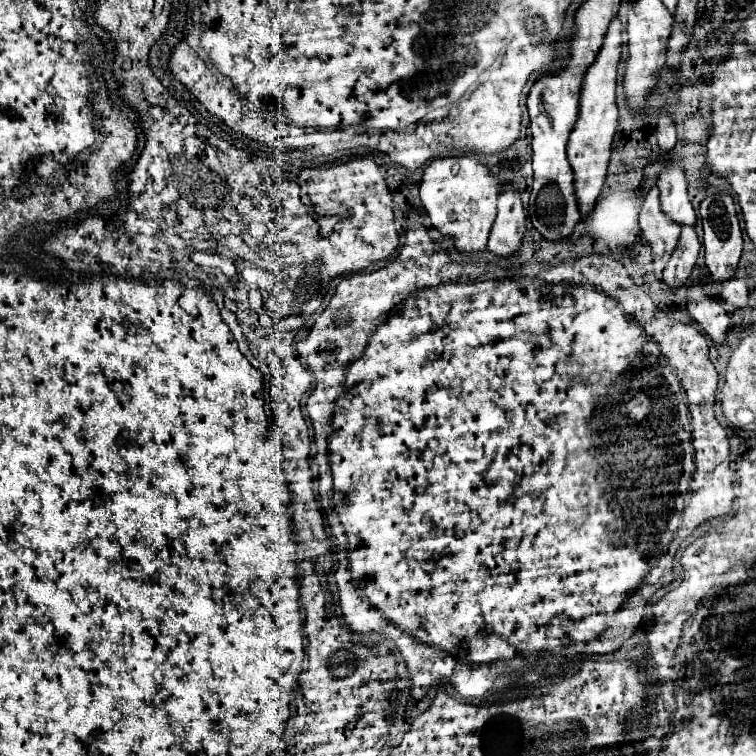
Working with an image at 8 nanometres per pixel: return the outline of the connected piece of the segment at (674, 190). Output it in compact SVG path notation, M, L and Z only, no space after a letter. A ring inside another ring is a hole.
M664 161L664 169L658 179L658 189L660 189L662 213L668 219L672 219L676 225L692 225L694 227L696 213L688 201L684 171L680 167L676 167L672 161Z

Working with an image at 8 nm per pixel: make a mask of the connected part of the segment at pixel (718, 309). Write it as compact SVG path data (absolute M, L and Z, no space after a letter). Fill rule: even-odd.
M702 285L688 287L688 313L702 327L702 331L712 339L714 345L722 345L726 341L730 329L730 317L722 309L722 305L710 297L706 297Z

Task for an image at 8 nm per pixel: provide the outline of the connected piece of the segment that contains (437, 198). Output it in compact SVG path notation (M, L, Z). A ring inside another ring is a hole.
M472 155L434 159L424 169L420 183L420 201L432 221L432 227L436 227L442 235L452 237L460 253L476 255L486 251L488 235L496 219L496 199L496 177Z

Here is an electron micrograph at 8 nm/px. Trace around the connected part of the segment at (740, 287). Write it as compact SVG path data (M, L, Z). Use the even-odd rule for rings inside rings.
M734 277L734 279L726 281L726 283L722 283L722 295L720 295L720 299L726 301L726 303L730 303L730 305L734 305L734 307L738 307L738 309L746 307L748 305L748 289L746 289L744 281L738 279L738 277Z

